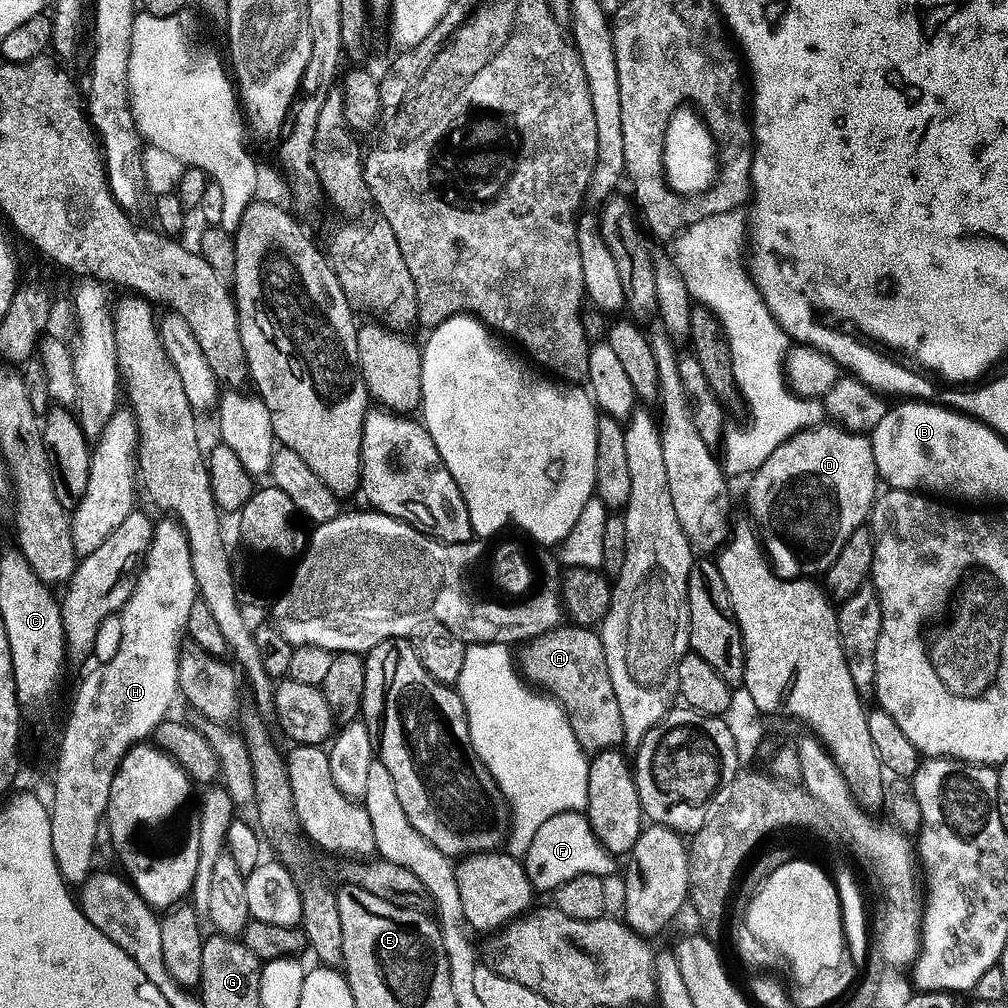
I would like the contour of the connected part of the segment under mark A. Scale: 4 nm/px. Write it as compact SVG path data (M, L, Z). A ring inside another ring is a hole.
M588 626L555 629L519 649L518 667L529 685L551 696L564 709L586 753L611 752L624 744L624 723L599 631L591 632Z

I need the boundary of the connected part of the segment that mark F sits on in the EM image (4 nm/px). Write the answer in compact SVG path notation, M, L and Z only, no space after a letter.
M567 812L558 814L558 818L550 818L550 822L546 822L542 830L538 830L538 835L534 837L534 846L530 846L522 863L537 893L555 893L557 888L579 876L608 877L615 876L618 872L617 857L611 856L602 846L602 842L598 842L584 812Z

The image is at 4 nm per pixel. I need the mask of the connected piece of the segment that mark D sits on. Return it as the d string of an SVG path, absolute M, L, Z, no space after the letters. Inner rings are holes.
M833 422L819 424L816 428L806 428L803 432L799 432L797 436L791 436L782 446L778 446L778 450L774 450L774 454L770 454L770 458L766 458L764 465L756 469L750 481L752 481L752 485L748 488L748 508L752 511L751 523L759 535L763 549L767 553L767 558L771 561L775 572L786 580L820 578L830 571L834 564L838 562L839 555L842 554L842 550L845 549L851 535L869 523L872 509L875 508L878 499L876 484L881 483L880 471L874 458L874 446L871 439L867 435L848 432L847 429Z

